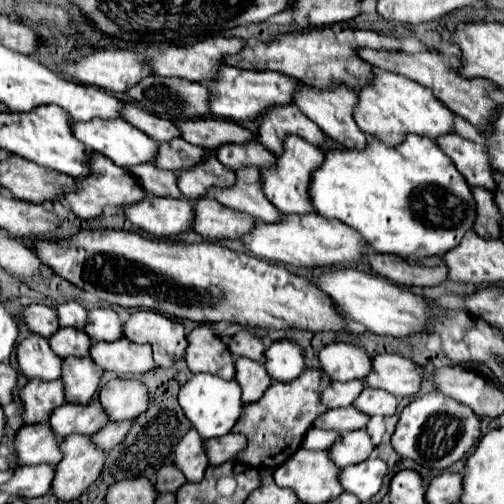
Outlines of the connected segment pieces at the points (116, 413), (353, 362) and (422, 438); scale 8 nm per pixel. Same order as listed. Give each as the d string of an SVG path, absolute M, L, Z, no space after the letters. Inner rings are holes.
M113 379L99 391L99 403L109 421L135 419L149 407L145 387L135 379Z
M329 343L319 351L321 371L333 381L363 379L371 371L369 355L351 343Z
M431 391L413 403L409 403L395 425L391 435L393 449L415 463L429 469L445 469L459 461L479 437L479 417L465 405L445 397L439 391Z

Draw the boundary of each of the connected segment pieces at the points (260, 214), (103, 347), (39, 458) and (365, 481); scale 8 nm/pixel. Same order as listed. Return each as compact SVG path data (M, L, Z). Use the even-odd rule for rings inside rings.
M243 167L237 171L237 185L225 189L213 189L211 195L229 209L249 213L257 221L273 223L281 221L281 211L261 191L261 173L255 167Z
M117 339L111 343L95 343L89 349L89 357L99 369L111 371L117 377L133 377L147 373L155 367L149 343L133 343Z
M49 423L23 425L15 433L15 455L19 465L57 465L61 461L61 439L53 435Z
M379 457L367 459L363 463L341 469L339 483L343 491L359 497L359 501L369 501L381 489L385 473L387 473L385 461L381 461Z

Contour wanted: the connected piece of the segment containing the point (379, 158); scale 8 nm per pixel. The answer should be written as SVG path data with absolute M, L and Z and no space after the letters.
M409 135L405 143L397 147L387 147L377 137L371 137L365 149L331 149L325 153L325 163L313 173L309 195L319 215L353 227L377 253L401 255L413 261L433 255L443 257L461 243L461 237L469 229L473 229L477 217L473 193L465 177L435 141L419 135Z

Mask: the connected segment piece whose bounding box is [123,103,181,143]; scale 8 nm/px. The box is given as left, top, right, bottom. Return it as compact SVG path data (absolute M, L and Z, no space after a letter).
M125 103L123 107L123 119L129 121L131 125L135 125L139 131L147 133L149 137L153 137L155 141L159 143L165 143L165 141L171 141L175 137L181 137L181 131L175 127L173 121L169 119L163 119L163 117L157 117L153 113L147 113L139 107L135 107L133 103Z

